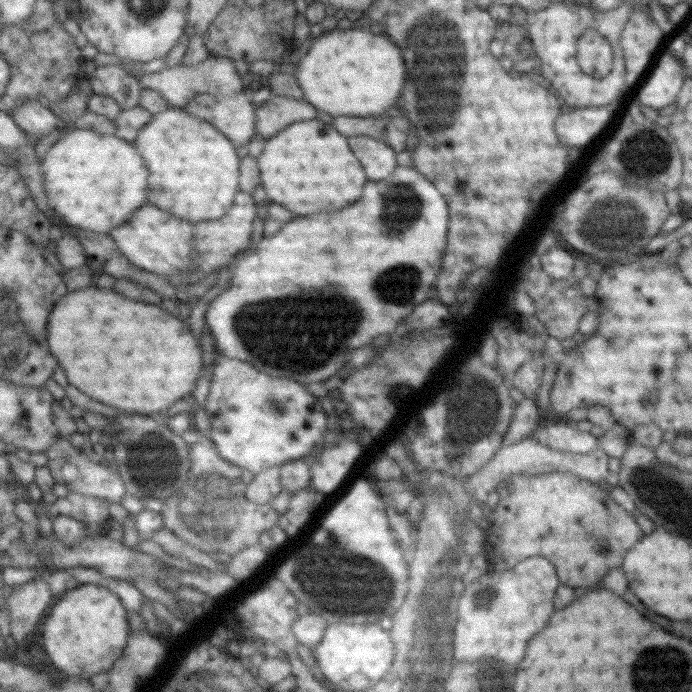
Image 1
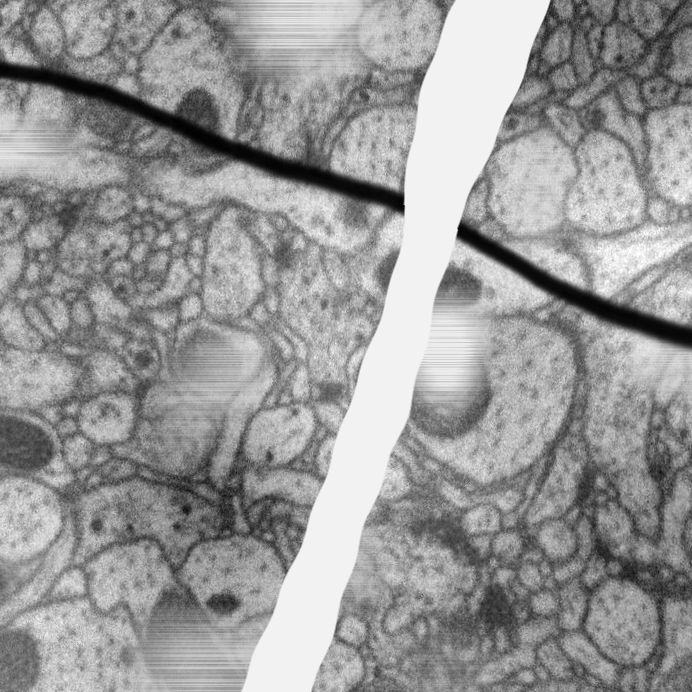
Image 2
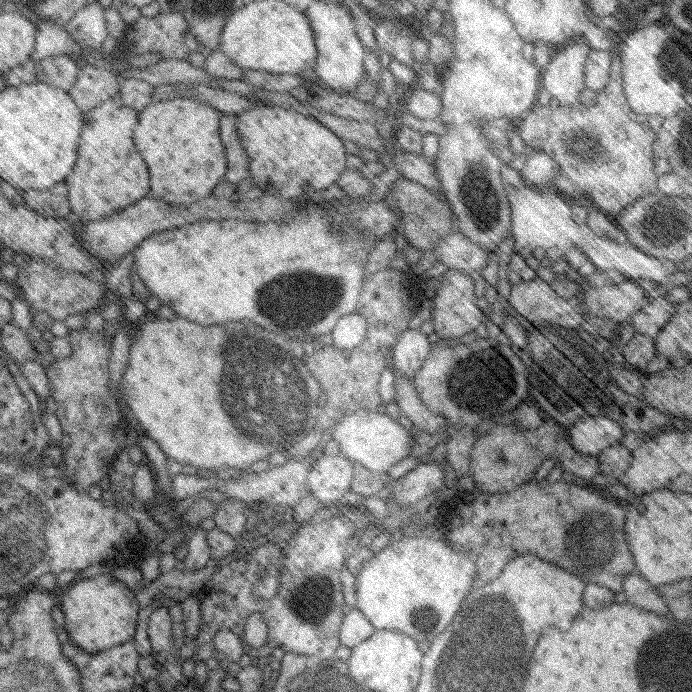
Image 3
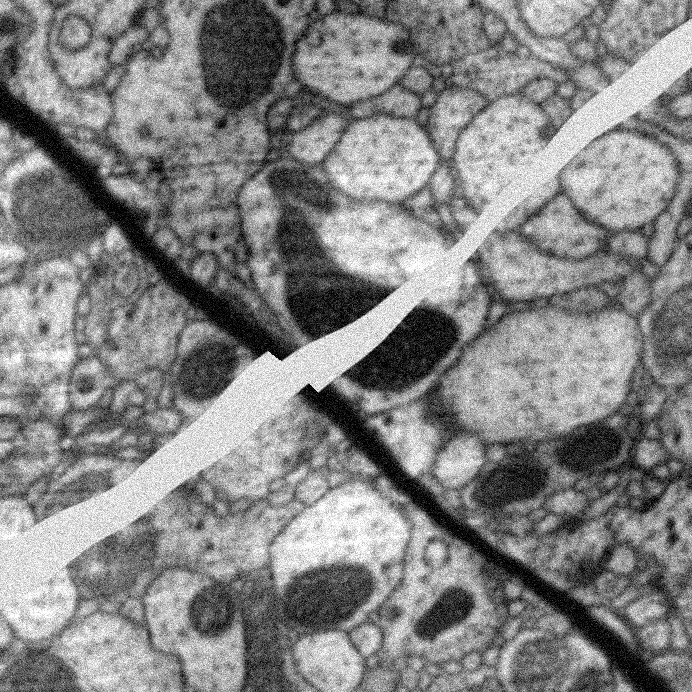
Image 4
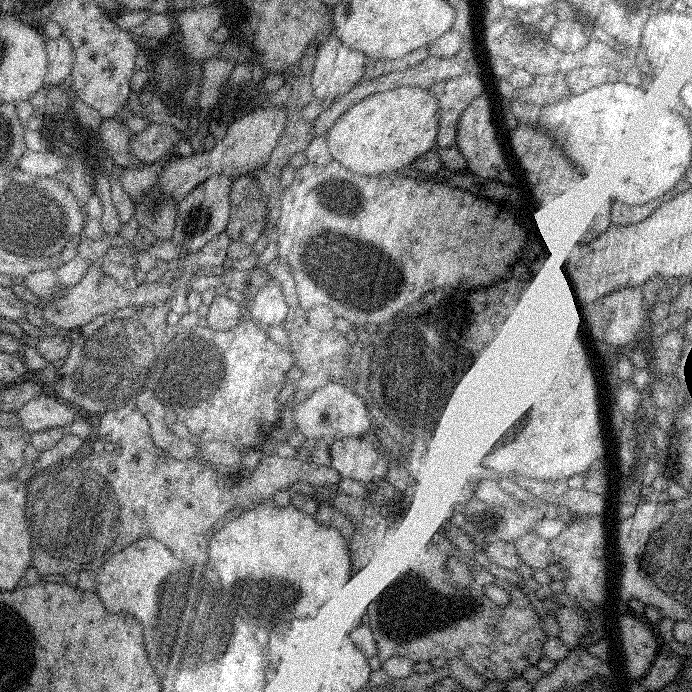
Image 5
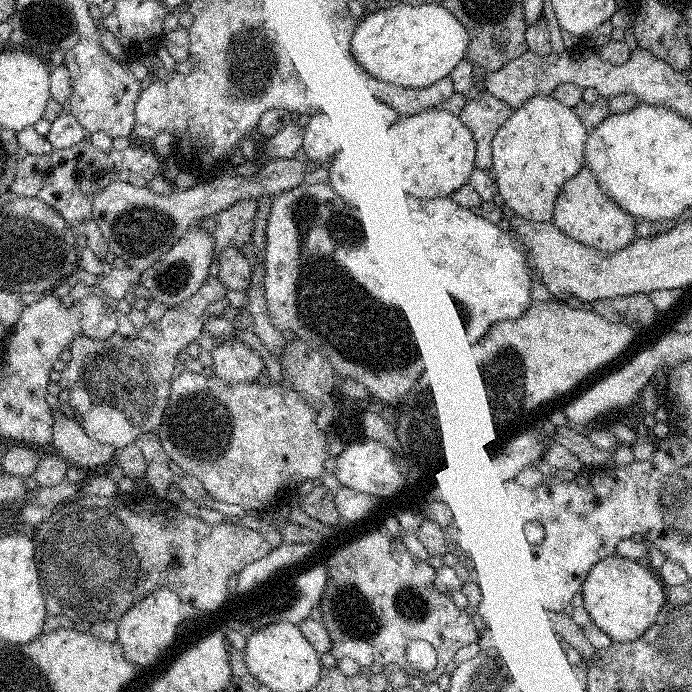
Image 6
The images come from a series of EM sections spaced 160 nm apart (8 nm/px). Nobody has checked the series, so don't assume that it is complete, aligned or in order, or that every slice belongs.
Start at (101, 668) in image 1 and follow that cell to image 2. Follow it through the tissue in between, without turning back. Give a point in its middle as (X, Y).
(623, 620)

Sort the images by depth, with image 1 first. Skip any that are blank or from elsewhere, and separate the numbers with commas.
1, 4, 6, 5, 3, 2

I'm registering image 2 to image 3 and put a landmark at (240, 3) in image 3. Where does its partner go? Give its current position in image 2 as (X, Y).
(402, 1)

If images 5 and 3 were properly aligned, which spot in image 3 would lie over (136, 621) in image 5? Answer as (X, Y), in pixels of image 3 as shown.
(538, 639)

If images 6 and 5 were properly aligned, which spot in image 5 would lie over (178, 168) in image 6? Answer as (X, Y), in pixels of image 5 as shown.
(183, 141)

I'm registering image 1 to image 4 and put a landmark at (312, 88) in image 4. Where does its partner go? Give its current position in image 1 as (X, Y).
(372, 97)

